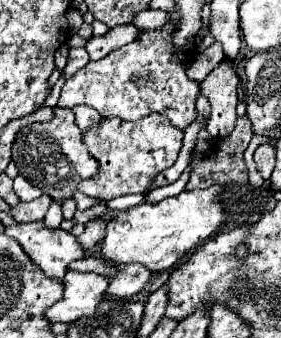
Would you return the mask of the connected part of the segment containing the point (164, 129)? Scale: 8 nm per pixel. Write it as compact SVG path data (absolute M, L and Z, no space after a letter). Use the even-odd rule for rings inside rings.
M155 112L137 122L103 118L99 124L91 124L91 128L83 130L83 142L89 148L91 156L99 162L99 172L91 180L81 182L79 192L93 198L111 200L123 194L143 194L159 172L173 166L181 150L183 132L175 128L167 120L167 116ZM117 132L123 134L119 134L117 138Z

